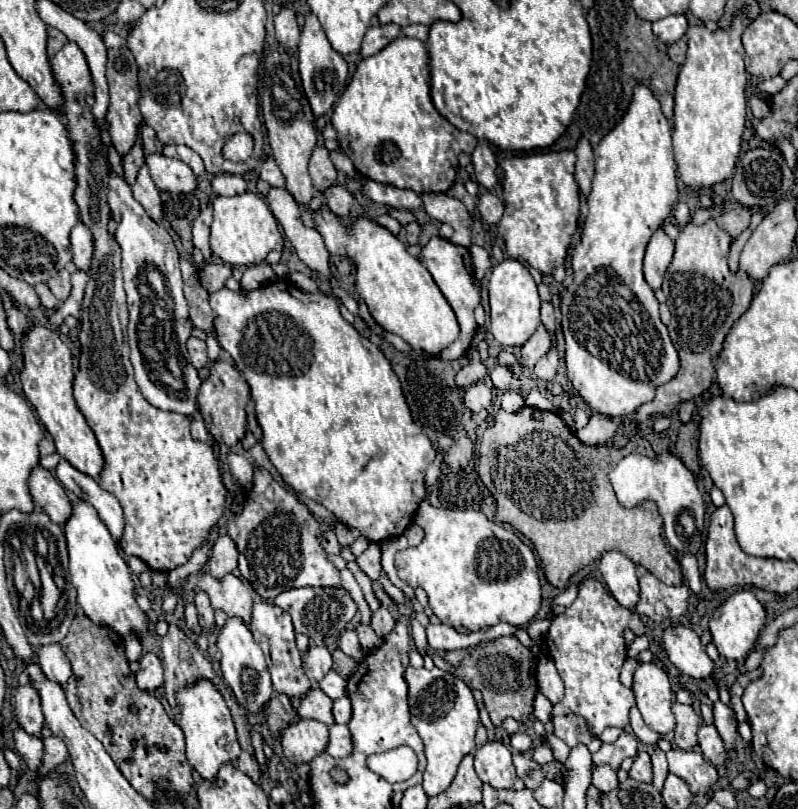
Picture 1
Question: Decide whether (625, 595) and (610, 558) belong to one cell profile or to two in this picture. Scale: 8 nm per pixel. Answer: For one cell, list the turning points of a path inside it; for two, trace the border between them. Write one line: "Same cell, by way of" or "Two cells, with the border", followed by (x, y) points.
Same cell, by way of (614, 579)

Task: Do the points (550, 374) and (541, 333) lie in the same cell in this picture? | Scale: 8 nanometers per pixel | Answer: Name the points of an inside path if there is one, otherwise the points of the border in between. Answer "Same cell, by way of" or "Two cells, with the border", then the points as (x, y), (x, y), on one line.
Two cells, with the border (531, 371), (538, 363), (538, 360), (543, 358), (554, 344)

